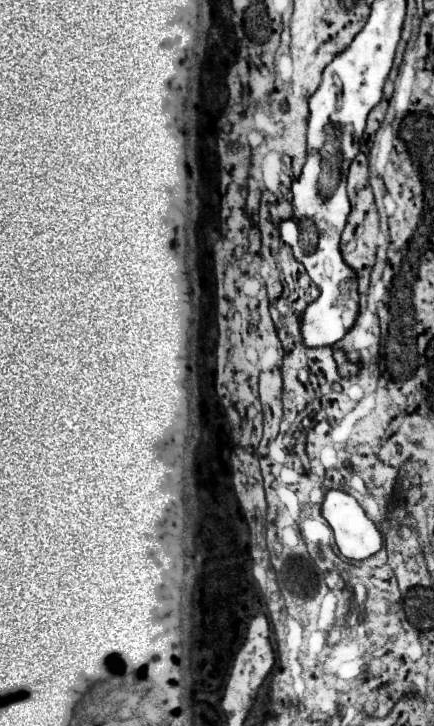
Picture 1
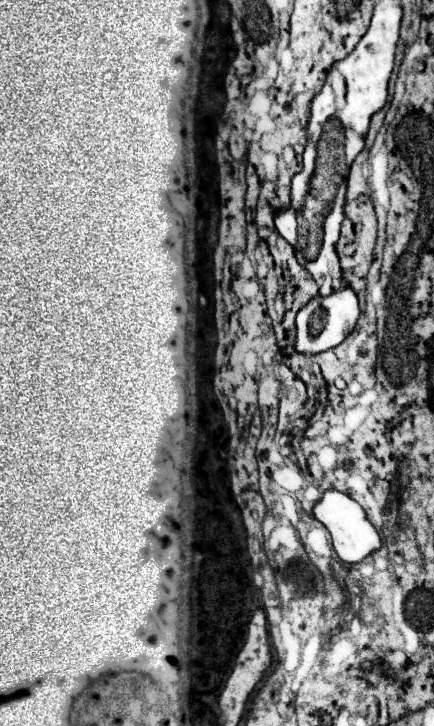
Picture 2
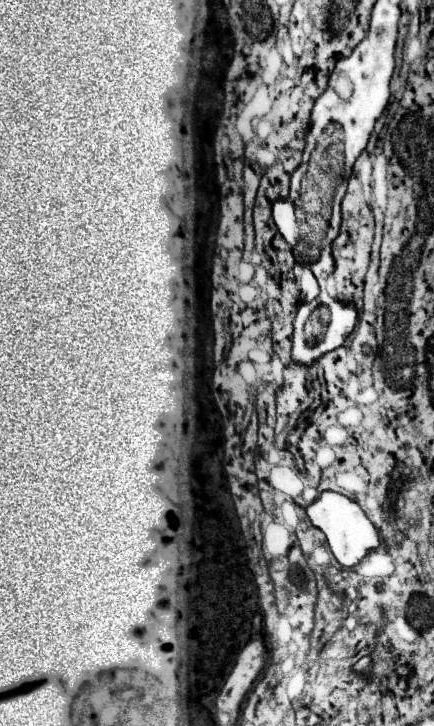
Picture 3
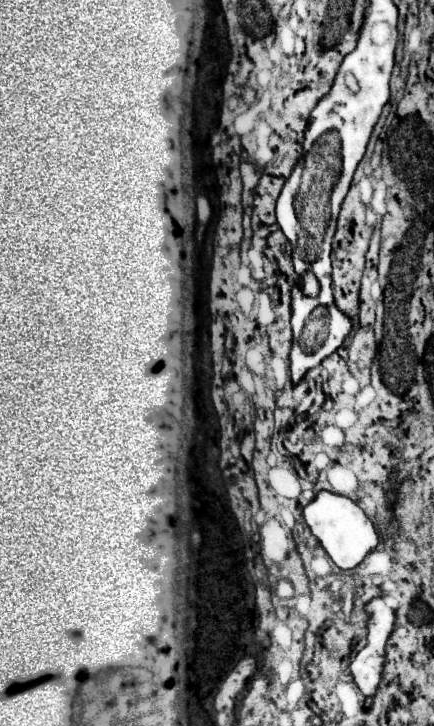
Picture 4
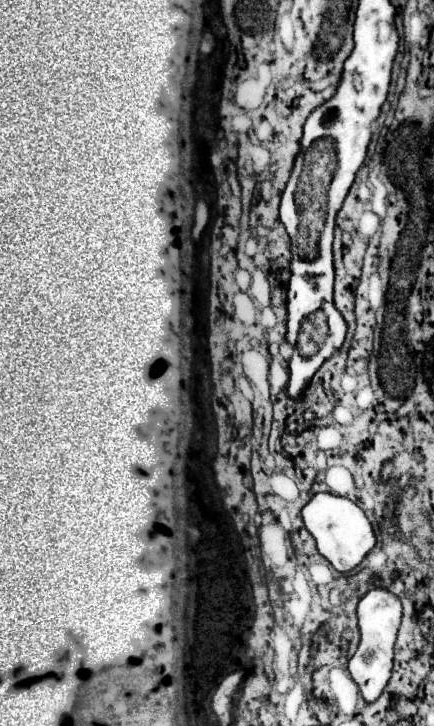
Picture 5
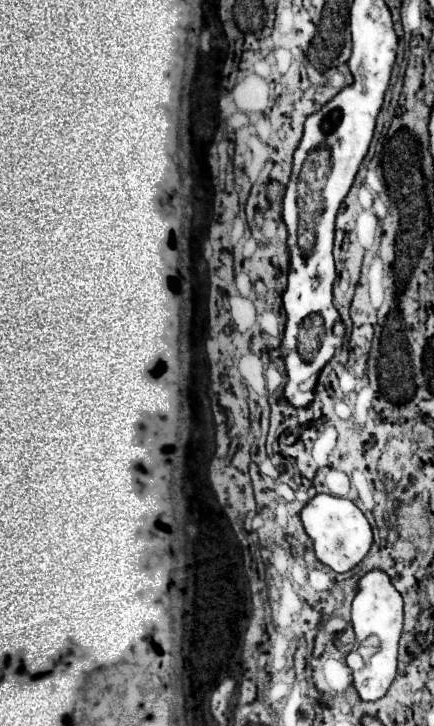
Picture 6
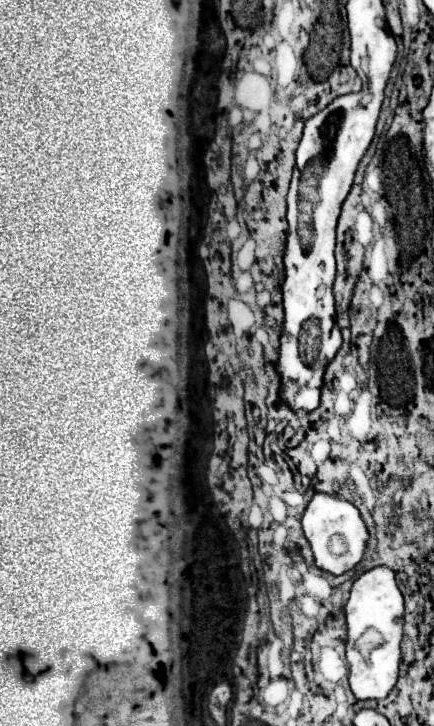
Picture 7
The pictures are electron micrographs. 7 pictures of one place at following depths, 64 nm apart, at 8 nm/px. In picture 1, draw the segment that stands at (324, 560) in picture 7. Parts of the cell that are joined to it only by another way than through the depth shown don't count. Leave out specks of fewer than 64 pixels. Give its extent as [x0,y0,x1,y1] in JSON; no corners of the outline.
[322,490,382,560]

